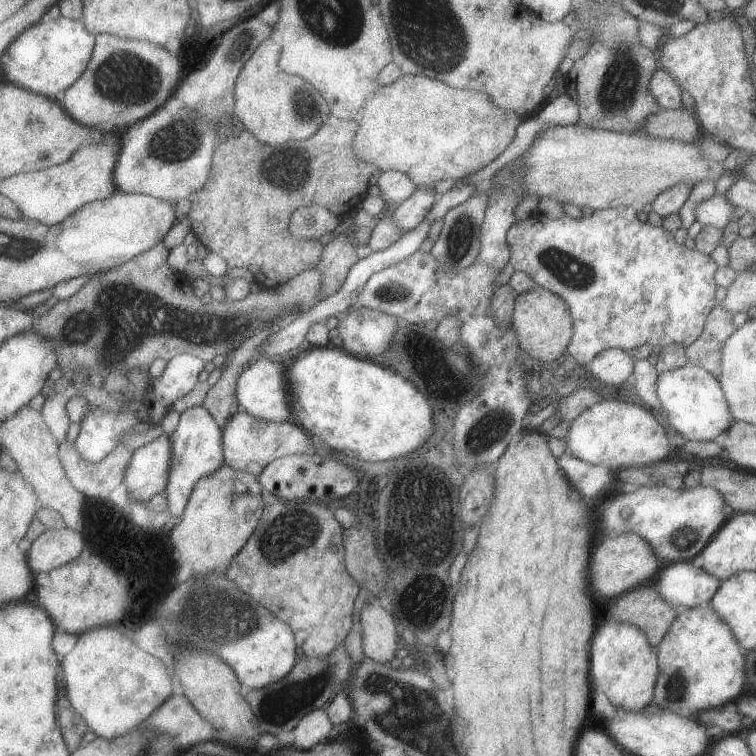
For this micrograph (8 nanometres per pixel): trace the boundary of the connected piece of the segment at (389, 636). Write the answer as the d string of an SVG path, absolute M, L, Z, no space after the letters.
M367 602L362 610L364 626L364 654L381 663L390 663L398 650L398 635L395 618L377 602Z

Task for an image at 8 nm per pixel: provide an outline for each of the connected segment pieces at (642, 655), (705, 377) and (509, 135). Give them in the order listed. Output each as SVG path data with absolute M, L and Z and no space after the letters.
M608 619L592 637L590 651L592 689L601 690L618 708L641 711L654 702L659 660L645 632L633 624Z
M688 363L682 368L672 369L662 373L657 378L656 392L660 399L663 412L667 414L671 425L688 441L714 441L718 437L722 437L734 422L727 398L725 397L718 378L710 374L710 372L706 372L705 368L698 368Z
M404 74L396 86L390 84L379 88L378 92L367 100L365 108L362 128L354 144L357 155L363 161L377 164L381 173L406 173L418 187L433 186L447 178L461 179L488 166L508 148L522 117L522 114L496 108L486 94L458 90L444 82L412 74Z

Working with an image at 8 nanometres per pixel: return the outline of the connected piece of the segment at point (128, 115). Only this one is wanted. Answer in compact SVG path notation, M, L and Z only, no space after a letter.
M110 33L97 35L94 62L82 78L64 93L60 102L64 108L90 129L116 129L126 131L133 124L155 114L170 98L176 96L184 78L184 64L168 48L142 39L125 39Z

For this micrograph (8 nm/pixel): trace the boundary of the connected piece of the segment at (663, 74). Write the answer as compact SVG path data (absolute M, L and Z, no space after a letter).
M658 68L649 80L650 94L662 109L682 109L683 90L668 71Z

